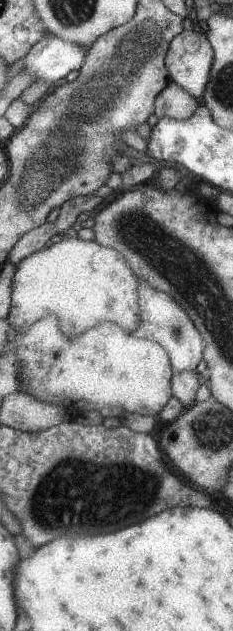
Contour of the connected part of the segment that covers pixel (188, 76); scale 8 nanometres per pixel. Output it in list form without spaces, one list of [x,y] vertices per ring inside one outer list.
[[[186,31],[174,38],[166,66],[170,69],[171,82],[201,100],[210,82],[214,49],[209,39],[199,31]]]

